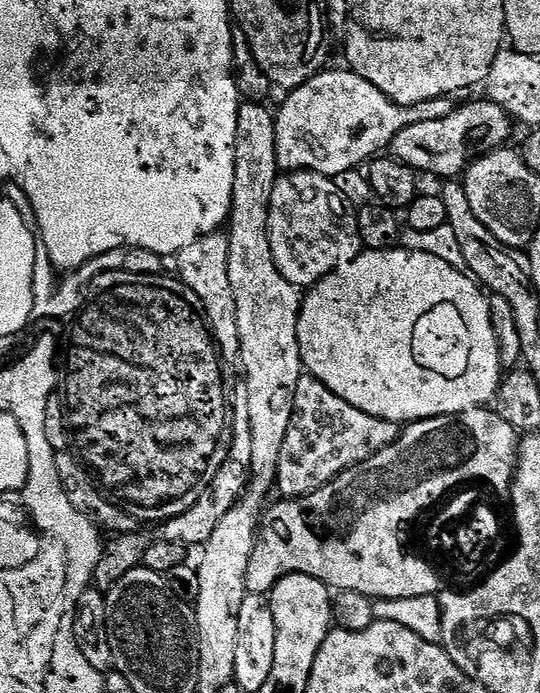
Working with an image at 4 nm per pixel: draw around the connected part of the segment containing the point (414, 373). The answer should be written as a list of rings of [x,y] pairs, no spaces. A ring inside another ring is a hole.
[[[397,246],[388,249],[378,249],[376,251],[364,250],[361,251],[359,256],[355,256],[350,262],[346,262],[342,266],[338,266],[335,270],[331,272],[330,275],[324,276],[319,282],[312,285],[311,288],[307,289],[306,295],[303,297],[300,306],[300,321],[296,329],[298,330],[298,338],[300,339],[300,358],[303,367],[307,369],[311,375],[315,376],[316,379],[322,381],[328,389],[334,394],[338,394],[338,398],[342,398],[346,402],[350,402],[350,406],[354,406],[358,410],[362,410],[366,414],[370,414],[374,418],[382,418],[383,420],[388,420],[391,424],[399,424],[401,426],[407,426],[412,423],[413,420],[429,420],[435,416],[457,416],[459,412],[465,412],[471,408],[478,408],[481,406],[488,406],[495,401],[499,391],[500,382],[502,379],[502,365],[500,362],[500,344],[497,339],[489,339],[488,348],[484,348],[481,352],[460,352],[460,336],[464,336],[464,340],[468,344],[476,344],[479,340],[484,340],[487,336],[490,336],[490,323],[488,316],[488,299],[485,289],[481,287],[479,283],[467,271],[455,268],[452,264],[447,264],[445,257],[443,255],[437,254],[435,252],[414,252],[411,248],[406,248],[403,246]]]

